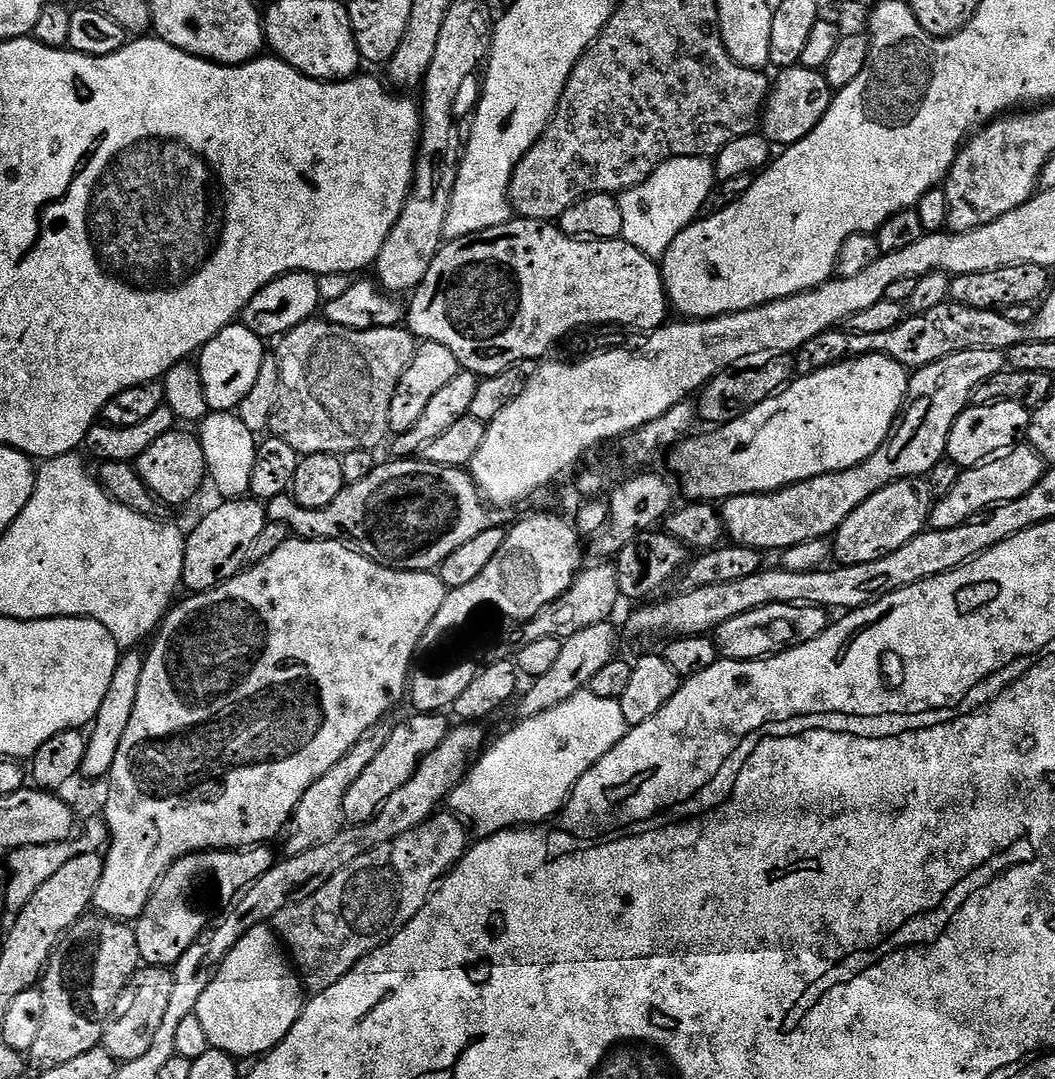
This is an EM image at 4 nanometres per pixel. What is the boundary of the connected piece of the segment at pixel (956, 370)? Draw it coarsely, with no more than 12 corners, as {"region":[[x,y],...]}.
{"region":[[998,348],[911,373],[892,433],[858,466],[738,494],[727,539],[761,554],[831,537],[870,494],[945,459]]}

